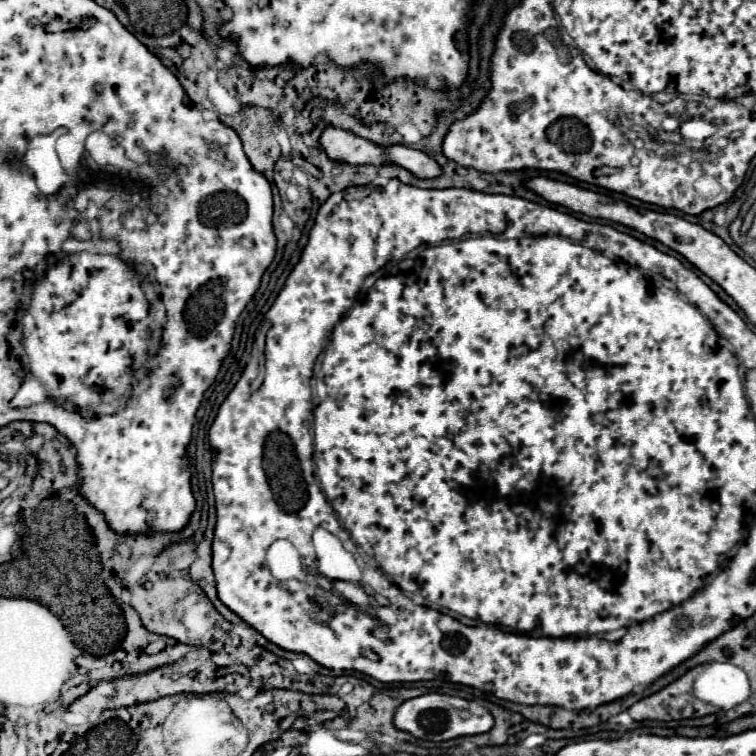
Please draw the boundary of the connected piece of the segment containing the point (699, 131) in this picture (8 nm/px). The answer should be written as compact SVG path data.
M700 117L691 118L685 122L680 121L678 130L680 130L678 132L685 139L704 141L716 132L717 127L714 123L706 121Z

